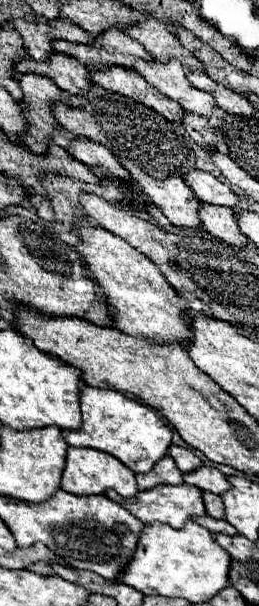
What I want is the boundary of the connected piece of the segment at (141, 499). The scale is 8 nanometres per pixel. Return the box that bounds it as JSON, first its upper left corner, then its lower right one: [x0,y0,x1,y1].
[103,485,205,529]

